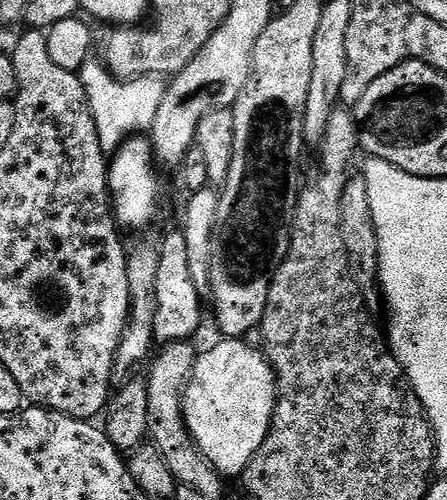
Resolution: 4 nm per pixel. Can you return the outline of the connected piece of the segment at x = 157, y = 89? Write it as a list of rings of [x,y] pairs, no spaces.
[[[93,57],[85,63],[78,73],[82,85],[86,89],[88,104],[94,117],[94,125],[98,129],[98,141],[106,153],[119,151],[127,139],[137,133],[149,130],[158,113],[158,105],[162,105],[165,80],[160,77],[141,77],[139,79],[117,79],[109,73],[99,58]]]

